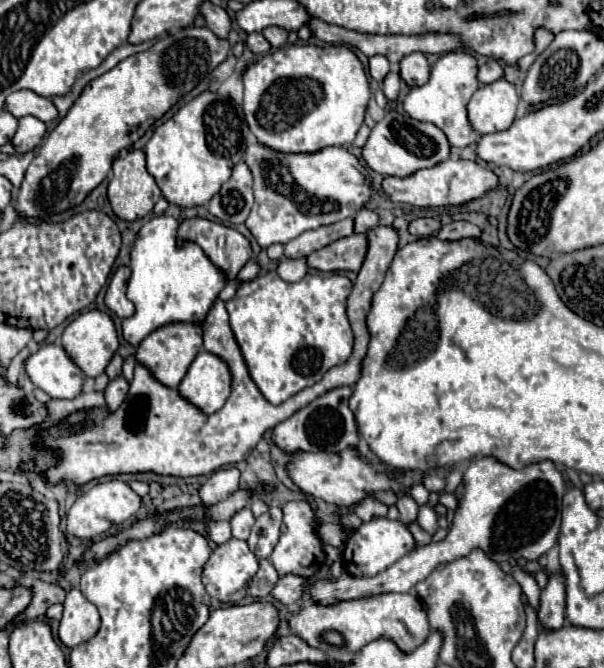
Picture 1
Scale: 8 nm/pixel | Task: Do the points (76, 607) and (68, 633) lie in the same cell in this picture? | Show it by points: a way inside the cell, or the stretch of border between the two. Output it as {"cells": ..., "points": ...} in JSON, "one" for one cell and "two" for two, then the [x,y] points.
{"cells":"one","points":[[72,624]]}

